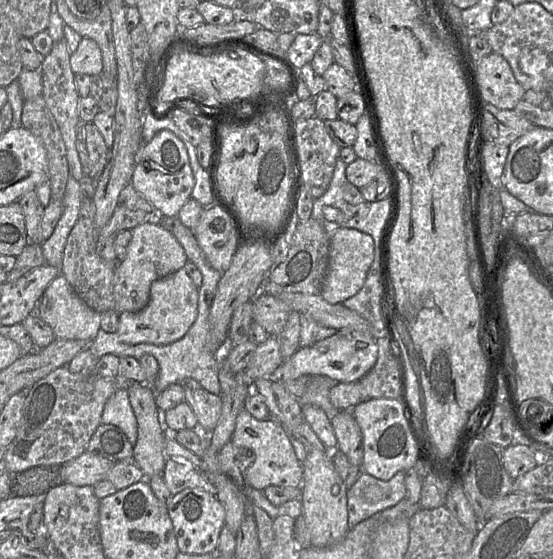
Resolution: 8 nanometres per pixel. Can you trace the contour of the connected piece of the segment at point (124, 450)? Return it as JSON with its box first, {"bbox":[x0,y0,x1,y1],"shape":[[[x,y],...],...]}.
{"bbox":[86,424,133,462],"shape":[[[100,424],[91,436],[86,452],[112,462],[132,461],[133,447],[118,427]]]}

